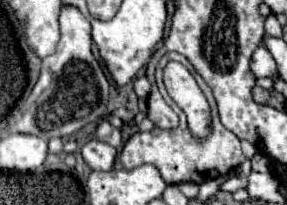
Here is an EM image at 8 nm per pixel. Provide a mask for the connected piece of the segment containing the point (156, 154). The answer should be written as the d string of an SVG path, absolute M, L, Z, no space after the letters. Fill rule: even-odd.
M166 52L166 54L162 56L162 60L160 60L160 64L158 64L158 68L156 68L156 84L158 84L158 88L160 88L164 100L166 100L166 102L172 106L172 110L180 116L180 124L178 124L178 128L174 128L174 130L150 130L150 132L136 132L136 134L132 134L132 136L128 138L128 142L124 144L122 154L120 154L120 162L122 162L122 166L124 166L126 170L138 168L138 166L142 166L142 164L152 164L152 166L156 166L156 168L160 170L162 180L166 180L168 184L180 184L180 182L202 184L202 182L206 182L206 180L214 180L214 178L218 178L218 176L224 176L224 174L228 174L232 168L238 168L240 164L244 164L246 158L244 158L244 154L242 154L242 150L240 150L240 140L220 122L218 110L216 110L216 102L214 102L214 96L212 96L210 86L202 80L202 76L194 70L194 66L192 66L182 54L178 54L178 52ZM170 60L176 60L176 62L184 64L184 66L190 70L190 74L196 78L198 86L202 88L202 92L206 94L206 98L208 98L208 102L210 102L210 108L212 108L212 128L214 128L214 132L212 132L212 136L206 138L204 142L198 142L198 140L190 134L190 130L188 130L188 126L186 126L186 116L184 116L184 112L182 112L182 110L176 106L176 102L168 96L168 92L166 92L166 88L164 88L164 84L162 84L162 64L166 64L166 62L170 62Z

